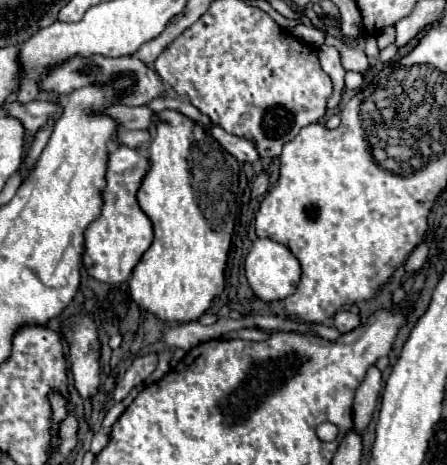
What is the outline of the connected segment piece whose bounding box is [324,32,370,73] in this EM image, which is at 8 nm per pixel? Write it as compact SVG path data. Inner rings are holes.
M325 32L326 35L326 45L334 45L340 55L342 55L342 65L346 71L358 71L358 73L364 73L368 67L370 67L370 59L366 57L364 51L360 49L352 49L352 47L346 47L342 41L338 41L336 37L332 37L330 33Z

